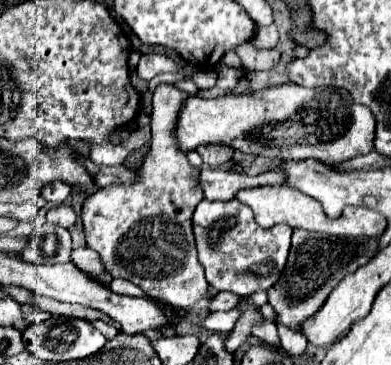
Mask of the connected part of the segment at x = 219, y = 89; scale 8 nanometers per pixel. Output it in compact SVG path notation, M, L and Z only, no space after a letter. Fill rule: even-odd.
M222 62L218 63L214 69L218 73L217 84L215 84L213 88L209 88L209 90L201 90L201 92L197 92L197 96L201 96L201 98L224 96L237 85L239 78L242 76L240 70L228 67Z

